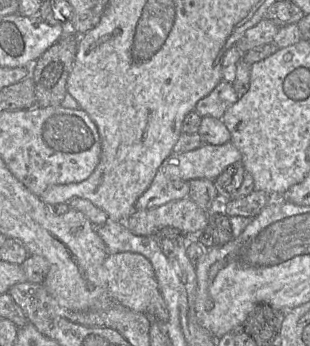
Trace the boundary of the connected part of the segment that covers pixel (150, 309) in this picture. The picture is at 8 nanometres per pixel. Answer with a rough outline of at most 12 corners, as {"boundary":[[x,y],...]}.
{"boundary":[[109,253],[108,289],[116,302],[165,324],[169,312],[150,261]]}

